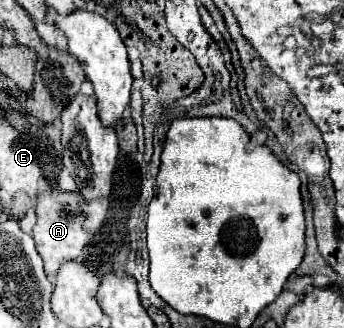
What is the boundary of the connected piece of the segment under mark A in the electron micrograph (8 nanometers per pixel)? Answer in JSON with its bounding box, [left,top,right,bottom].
[32,189,88,275]

